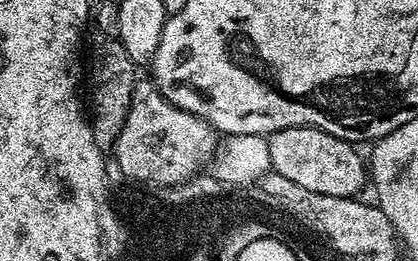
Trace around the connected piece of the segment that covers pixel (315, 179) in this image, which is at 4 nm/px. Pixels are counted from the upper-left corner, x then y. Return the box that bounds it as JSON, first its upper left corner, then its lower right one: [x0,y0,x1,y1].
[269,127,368,197]

